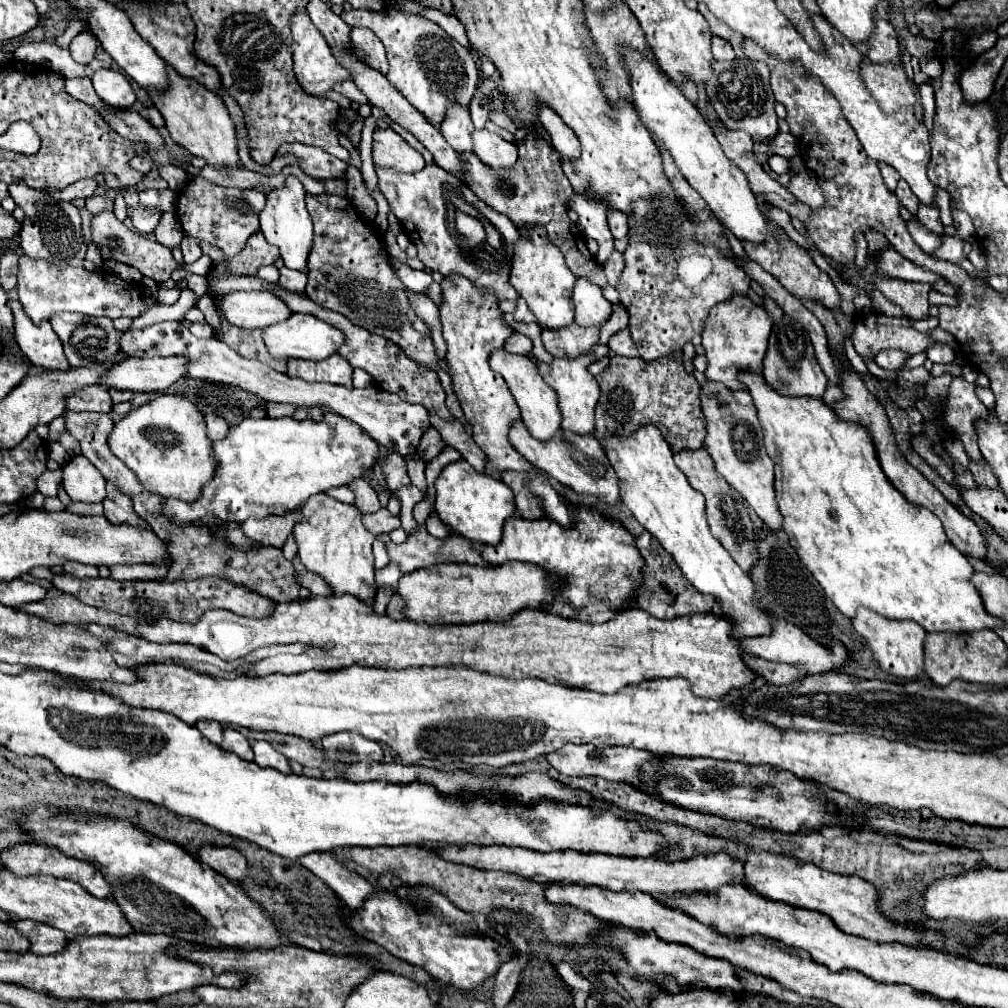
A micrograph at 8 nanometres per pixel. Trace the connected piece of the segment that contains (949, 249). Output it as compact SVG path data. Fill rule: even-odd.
M942 235L942 245L936 249L934 257L938 259L944 259L944 261L950 261L958 267L962 267L970 277L982 277L982 279L988 279L988 271L976 271L974 265L966 259L964 251L962 251L962 243L954 237L948 237L948 235Z

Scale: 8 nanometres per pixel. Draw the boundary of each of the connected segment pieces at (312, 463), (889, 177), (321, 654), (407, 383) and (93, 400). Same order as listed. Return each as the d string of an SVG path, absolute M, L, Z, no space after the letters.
M326 413L326 417L328 421L318 423L310 419L296 421L292 417L248 417L236 427L230 427L228 435L212 445L216 471L214 479L202 487L200 499L192 503L164 499L162 515L176 525L194 525L208 515L224 523L242 523L248 517L298 511L310 495L348 485L366 467L372 467L378 445L352 421L336 413Z
M878 163L878 167L880 167L880 173L882 173L882 177L884 177L886 187L888 187L890 191L894 191L894 189L896 189L896 183L898 183L898 179L900 179L900 175L898 175L892 167L888 167L888 165L884 165L884 163Z
M58 593L56 597L42 599L42 603L24 603L24 605L18 607L18 611L36 615L36 617L40 617L44 621L50 621L50 623L56 623L56 625L64 625L64 623L90 625L90 623L96 623L96 625L102 625L102 627L110 627L110 629L116 629L116 631L136 635L140 639L148 639L152 643L190 643L190 645L196 645L200 649L206 649L206 651L218 655L222 661L242 659L248 653L256 651L258 647L266 647L266 645L286 645L286 643L308 645L308 649L300 655L278 655L278 657L268 657L268 659L262 659L262 661L256 661L256 663L242 663L232 673L220 671L218 667L212 667L212 665L206 665L206 663L196 663L196 667L192 667L198 673L206 673L206 675L216 677L216 679L232 679L232 677L240 677L240 675L262 677L262 675L268 675L268 673L302 673L302 671L308 671L308 669L330 671L330 669L344 669L344 667L350 667L350 665L384 667L384 669L404 669L404 667L424 667L424 665L426 667L468 665L468 667L476 667L480 671L488 671L492 675L502 675L502 677L512 677L512 679L540 677L540 679L548 679L548 683L592 689L596 693L616 693L616 691L624 689L626 685L636 685L636 683L646 681L646 679L684 677L692 683L692 691L696 695L720 699L730 689L738 689L738 687L748 685L756 679L756 675L742 661L742 651L754 653L754 655L764 657L768 661L798 665L798 667L806 669L810 675L830 671L830 669L842 665L844 659L846 659L846 649L840 647L838 643L836 643L834 653L832 653L830 649L812 641L794 623L788 623L784 619L774 619L774 615L772 615L772 635L770 637L752 637L752 639L736 641L736 645L732 645L730 639L728 639L728 637L732 637L730 623L724 617L716 617L712 613L706 613L706 615L704 613L694 613L694 615L684 615L684 617L664 621L664 619L656 619L650 613L646 613L642 609L636 609L636 607L620 609L614 615L614 619L610 619L606 623L580 623L580 621L570 621L570 619L564 619L564 617L558 617L558 615L544 613L544 611L538 611L538 609L522 609L520 613L512 615L506 621L476 621L476 623L470 623L470 625L428 625L428 623L412 623L412 621L406 621L406 619L392 621L388 615L378 615L372 609L372 605L366 605L352 595L342 595L342 597L326 595L326 597L298 599L298 601L290 601L290 603L276 603L274 613L264 617L264 619L248 619L248 617L236 615L232 611L216 609L216 611L206 611L196 623L180 623L180 621L174 621L174 619L164 619L164 615L160 615L160 619L142 623L142 621L136 621L132 617L116 615L116 613L80 603L74 595Z
M272 283L272 285L268 287L268 291L272 291L274 295L278 295L294 313L296 313L296 311L300 311L300 313L312 313L312 315L324 319L326 323L334 325L336 329L340 329L340 331L346 335L346 341L344 341L344 345L338 349L338 353L340 353L354 369L358 367L358 369L370 373L376 383L384 383L384 385L380 385L380 389L384 389L384 391L388 391L388 393L396 393L396 395L400 395L402 399L406 399L406 401L410 401L410 403L420 403L420 405L424 405L428 411L434 409L442 419L452 419L448 407L444 405L444 389L442 389L442 385L440 385L440 379L438 379L436 371L430 371L430 369L426 369L426 367L416 365L416 363L414 363L412 359L408 359L408 357L404 355L404 351L402 351L398 345L394 345L392 341L388 341L388 339L384 339L384 337L378 337L378 335L374 335L374 333L370 333L370 331L366 331L366 329L362 329L362 327L352 325L352 323L350 323L344 315L340 315L340 313L328 311L328 309L320 309L312 299L308 299L308 297L302 295L302 293L288 291L288 289L280 287L278 283Z
M88 385L88 387L74 391L68 397L66 407L70 411L102 411L102 413L108 413L112 409L112 399L110 399L106 389L102 389L98 385Z

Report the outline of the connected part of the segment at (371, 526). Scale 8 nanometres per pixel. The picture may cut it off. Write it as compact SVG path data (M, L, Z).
M380 509L376 513L366 513L366 515L362 515L362 521L368 527L368 531L372 531L374 535L390 533L392 529L400 527L400 517L390 515L388 509Z

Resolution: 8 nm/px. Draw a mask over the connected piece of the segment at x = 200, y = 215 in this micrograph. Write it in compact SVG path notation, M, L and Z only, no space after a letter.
M200 177L188 181L184 191L180 193L180 203L176 205L176 217L180 217L182 229L190 237L198 237L208 241L210 245L220 247L228 257L238 255L248 237L260 231L258 213L266 203L266 195L248 189L230 189L212 185Z

